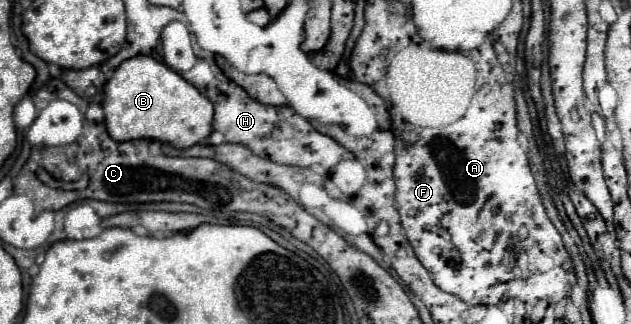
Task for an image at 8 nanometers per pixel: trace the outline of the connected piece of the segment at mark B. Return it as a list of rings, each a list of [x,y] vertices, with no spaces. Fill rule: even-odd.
[[[154,57],[126,59],[104,87],[104,123],[114,141],[152,139],[178,149],[202,143],[212,133],[214,107],[180,73],[170,71]]]

